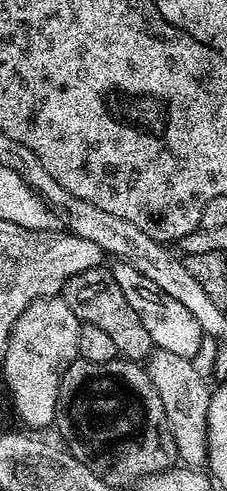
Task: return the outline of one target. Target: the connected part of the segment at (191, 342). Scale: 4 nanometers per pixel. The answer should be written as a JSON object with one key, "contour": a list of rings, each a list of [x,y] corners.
{"contour":[[[117,262],[115,266],[111,268],[114,281],[118,281],[118,286],[121,287],[126,301],[130,301],[134,313],[142,317],[142,325],[146,325],[146,333],[150,333],[153,344],[166,353],[175,353],[178,357],[195,360],[199,346],[206,341],[202,325],[198,325],[197,319],[179,301],[174,301],[174,297],[162,293],[162,289],[158,289],[154,281],[142,277],[138,269],[121,262]]]}

